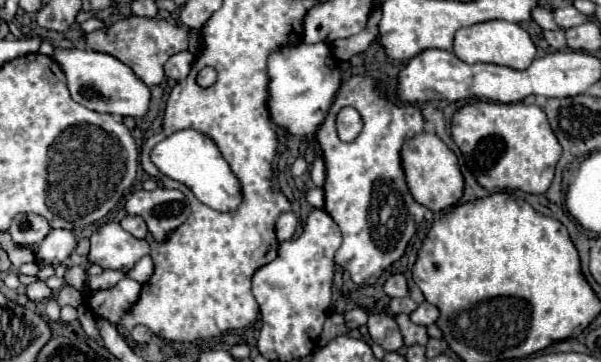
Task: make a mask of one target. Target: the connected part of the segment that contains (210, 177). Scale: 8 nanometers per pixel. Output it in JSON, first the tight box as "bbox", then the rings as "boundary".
{"bbox":[152,130,242,212],"boundary":[[[180,130],[168,136],[166,140],[162,140],[160,144],[156,144],[152,150],[152,162],[164,176],[186,184],[202,204],[214,210],[220,210],[220,212],[236,210],[242,200],[240,182],[230,172],[230,166],[222,158],[220,150],[208,136],[196,130]]]}

